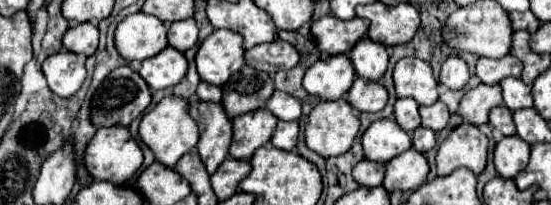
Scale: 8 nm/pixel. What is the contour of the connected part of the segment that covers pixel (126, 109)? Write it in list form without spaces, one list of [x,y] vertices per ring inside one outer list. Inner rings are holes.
[[[121,66],[121,68],[115,68],[95,92],[91,102],[91,118],[97,126],[113,126],[113,124],[129,126],[141,112],[145,112],[149,104],[151,104],[149,84],[131,66]]]

